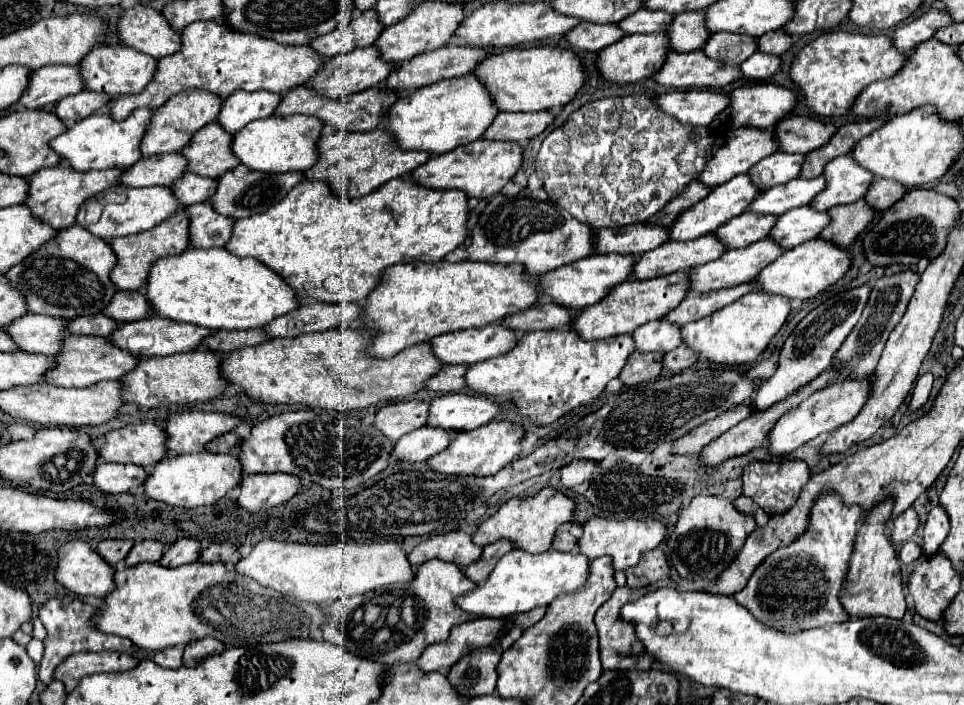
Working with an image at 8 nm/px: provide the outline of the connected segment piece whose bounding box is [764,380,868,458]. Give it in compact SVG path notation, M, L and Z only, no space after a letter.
M864 380L864 382L834 382L832 386L826 386L818 392L814 392L804 402L800 402L798 406L794 406L792 410L788 410L786 414L782 414L778 418L774 428L768 432L764 448L774 458L780 458L780 456L794 452L798 446L814 440L816 436L840 428L844 422L850 422L858 414L860 406L864 406L866 394L868 394L868 380Z

